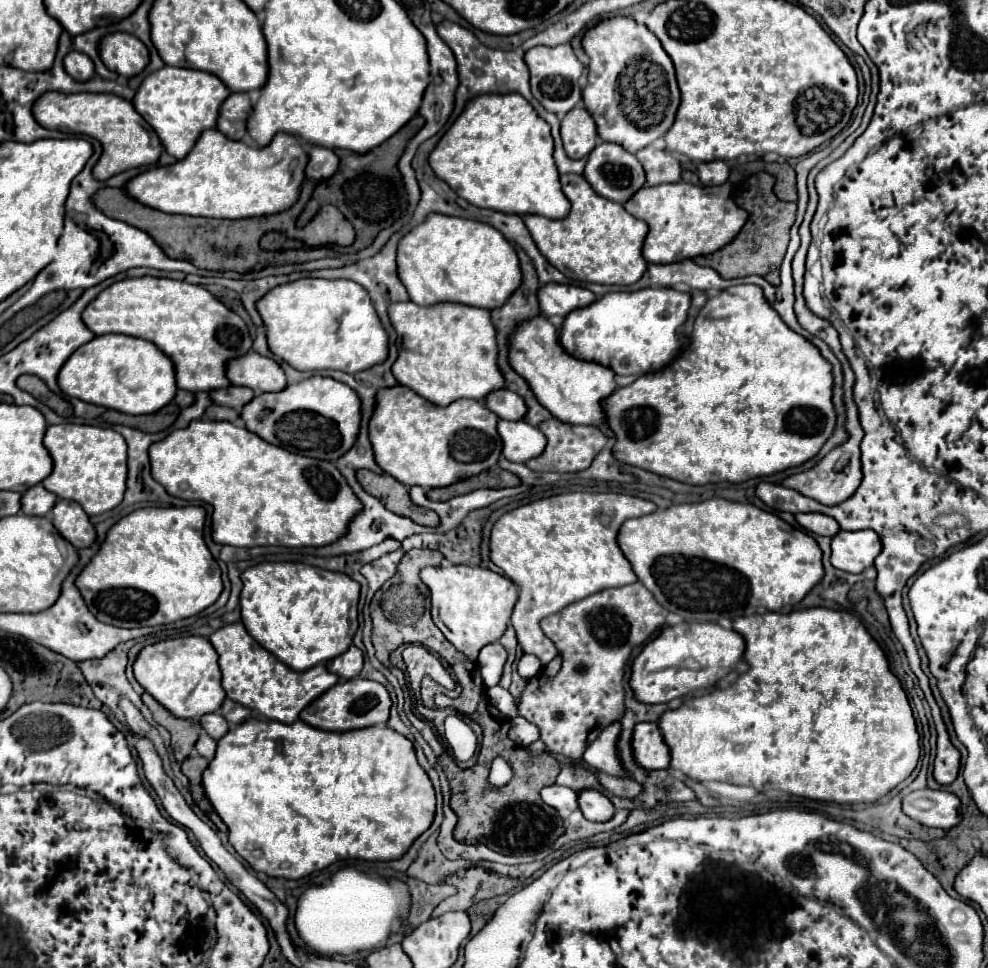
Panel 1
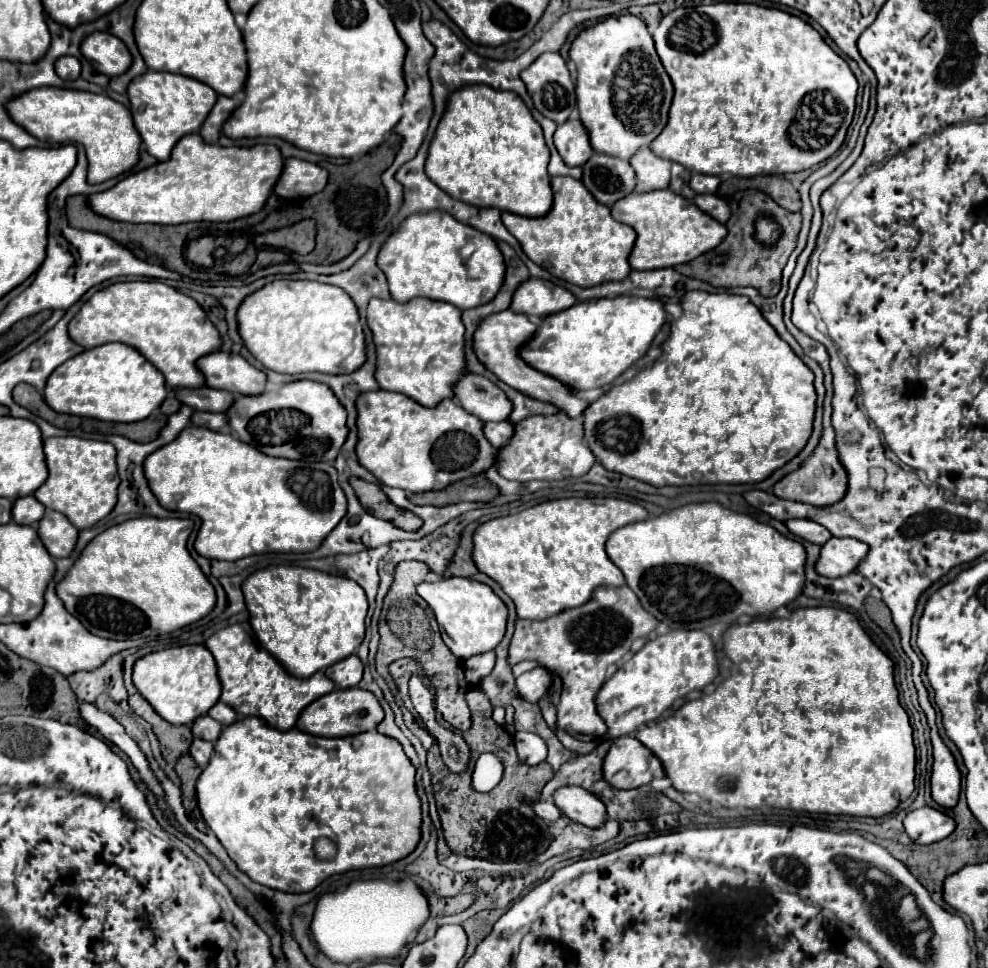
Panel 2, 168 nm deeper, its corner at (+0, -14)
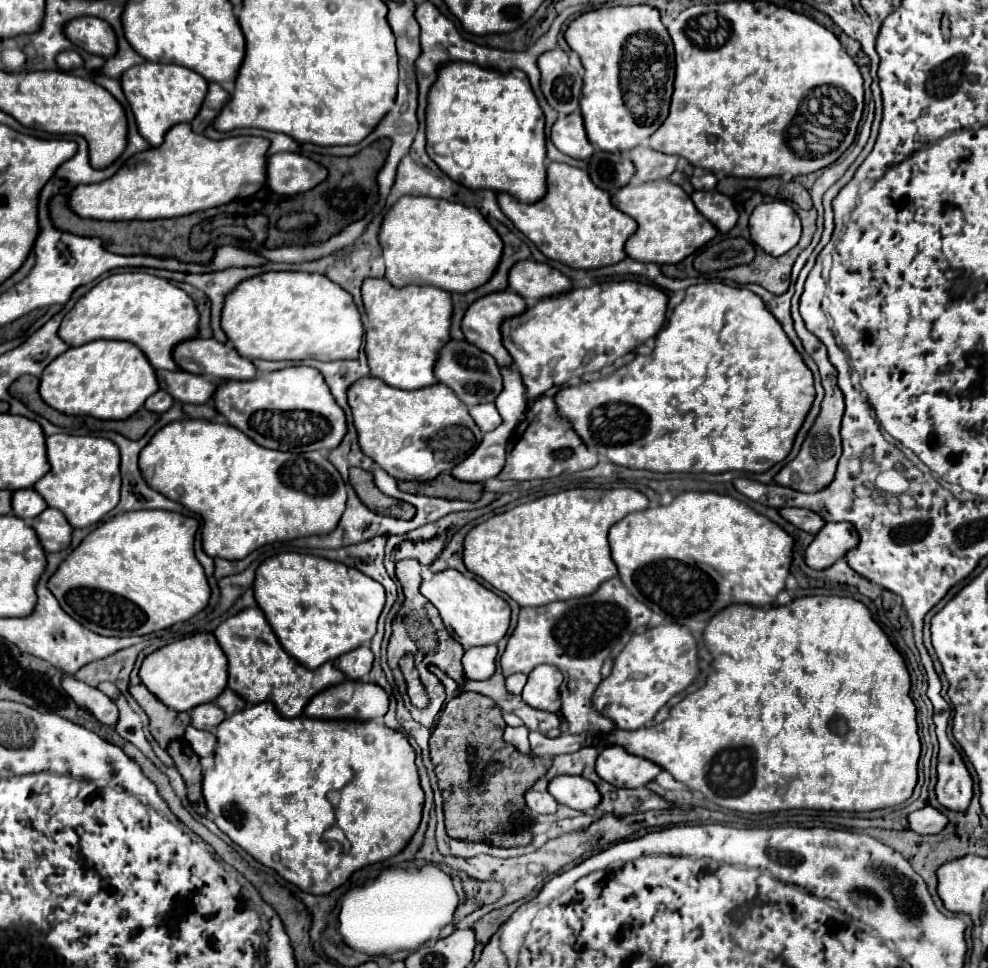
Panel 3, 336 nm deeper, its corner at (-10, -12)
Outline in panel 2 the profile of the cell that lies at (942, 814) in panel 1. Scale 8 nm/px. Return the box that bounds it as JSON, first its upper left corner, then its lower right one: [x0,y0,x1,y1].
[904,806,956,844]

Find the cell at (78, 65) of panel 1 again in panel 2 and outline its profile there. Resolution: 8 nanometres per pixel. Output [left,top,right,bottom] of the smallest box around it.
[56,56,80,80]

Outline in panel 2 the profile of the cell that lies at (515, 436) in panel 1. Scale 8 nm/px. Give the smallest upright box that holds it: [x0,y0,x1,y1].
[484,422,514,448]

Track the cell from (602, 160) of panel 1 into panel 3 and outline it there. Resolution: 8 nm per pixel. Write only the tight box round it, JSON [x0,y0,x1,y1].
[588,150,636,194]

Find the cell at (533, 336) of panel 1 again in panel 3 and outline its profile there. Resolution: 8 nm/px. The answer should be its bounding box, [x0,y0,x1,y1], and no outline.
[462,292,528,368]

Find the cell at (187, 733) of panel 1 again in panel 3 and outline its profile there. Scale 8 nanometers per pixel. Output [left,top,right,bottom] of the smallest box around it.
[130,686,190,748]

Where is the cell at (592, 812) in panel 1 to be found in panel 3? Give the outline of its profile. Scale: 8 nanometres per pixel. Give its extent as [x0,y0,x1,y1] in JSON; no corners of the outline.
[548,776,602,812]

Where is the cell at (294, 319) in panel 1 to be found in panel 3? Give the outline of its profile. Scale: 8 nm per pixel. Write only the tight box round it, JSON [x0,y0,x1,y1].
[222,272,364,360]

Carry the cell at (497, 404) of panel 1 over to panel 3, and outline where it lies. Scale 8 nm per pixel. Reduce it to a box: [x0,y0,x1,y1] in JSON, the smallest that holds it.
[436,340,504,406]

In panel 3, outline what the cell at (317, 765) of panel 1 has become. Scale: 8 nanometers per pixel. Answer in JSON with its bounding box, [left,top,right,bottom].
[202,702,424,894]

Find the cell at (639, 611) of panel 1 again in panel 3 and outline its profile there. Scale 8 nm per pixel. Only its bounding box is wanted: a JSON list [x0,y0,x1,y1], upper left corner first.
[500,578,652,738]

